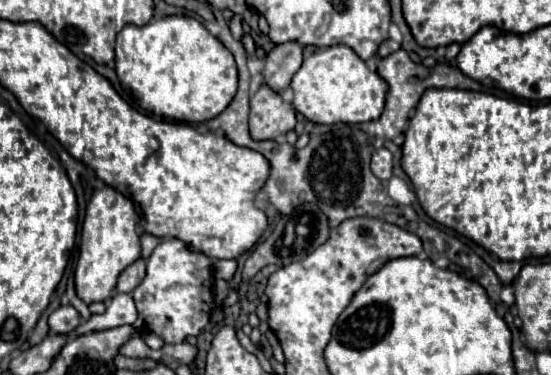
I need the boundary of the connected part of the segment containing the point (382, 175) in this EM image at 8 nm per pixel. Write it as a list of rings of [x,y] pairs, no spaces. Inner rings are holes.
[[[381,147],[373,153],[373,159],[371,159],[371,171],[375,177],[379,179],[389,179],[391,177],[391,169],[393,169],[393,157],[389,153],[389,149]]]

